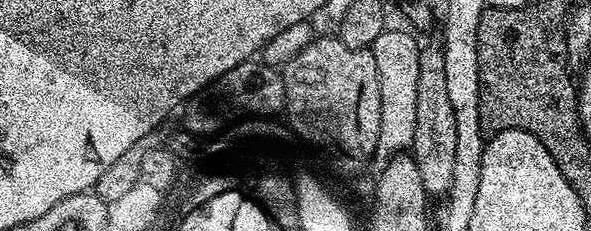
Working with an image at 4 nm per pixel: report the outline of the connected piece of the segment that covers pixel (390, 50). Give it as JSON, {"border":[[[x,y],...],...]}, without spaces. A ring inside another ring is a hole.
{"border":[[[384,29],[381,37],[377,37],[377,41],[373,41],[369,48],[373,53],[373,61],[377,61],[377,77],[381,89],[381,132],[374,154],[374,158],[381,163],[410,148],[417,129],[417,77],[421,43],[414,39],[416,36],[410,30],[391,30]]]}

